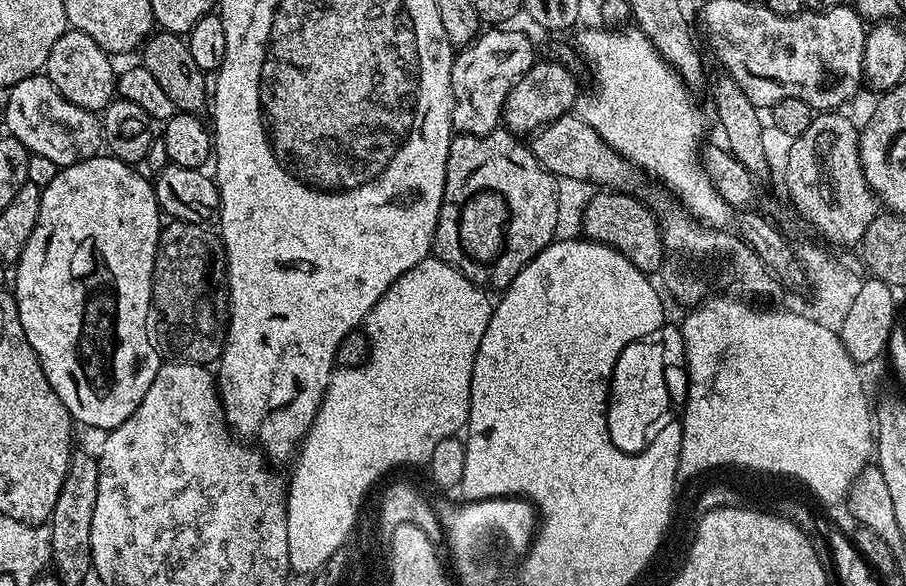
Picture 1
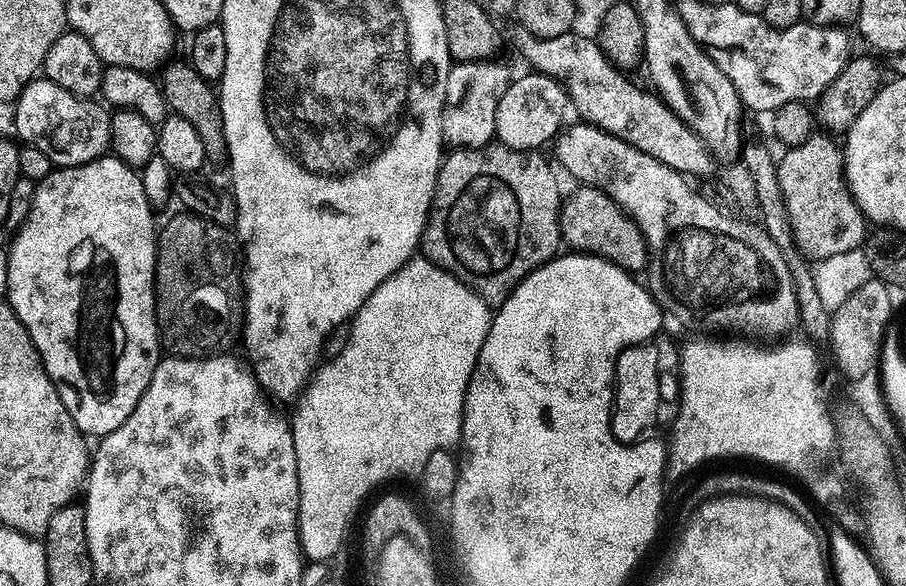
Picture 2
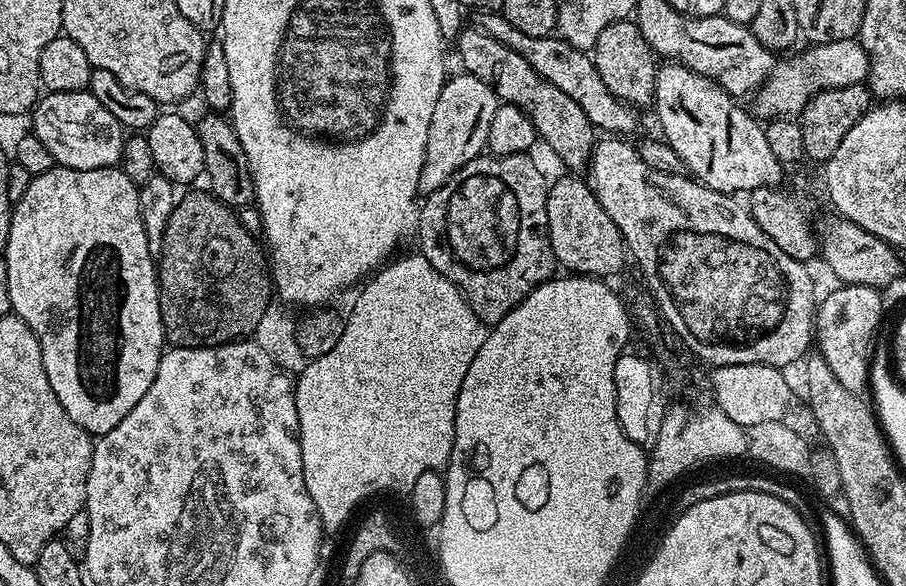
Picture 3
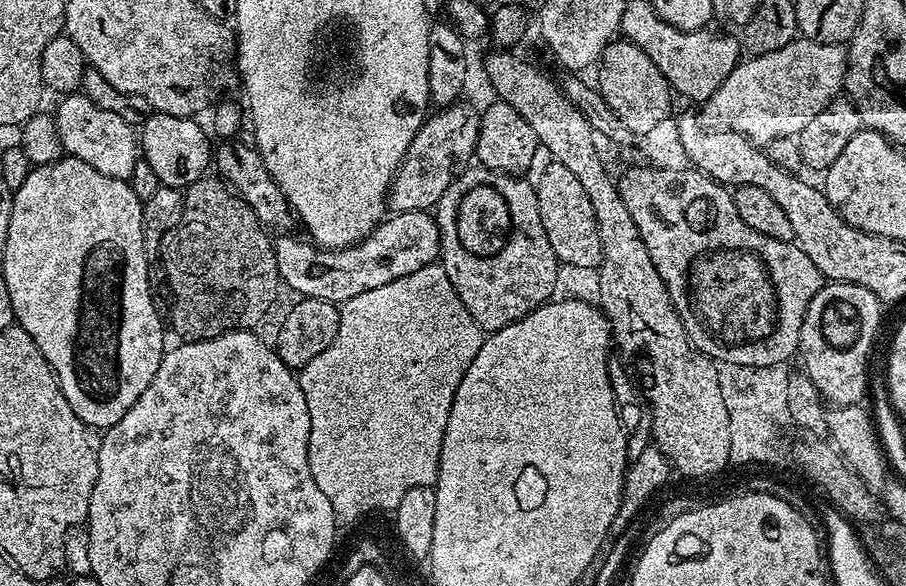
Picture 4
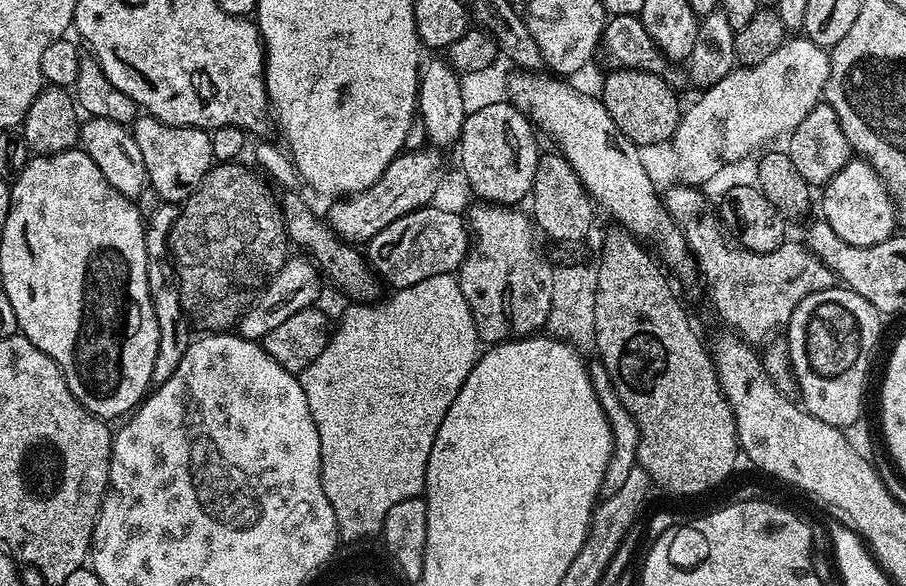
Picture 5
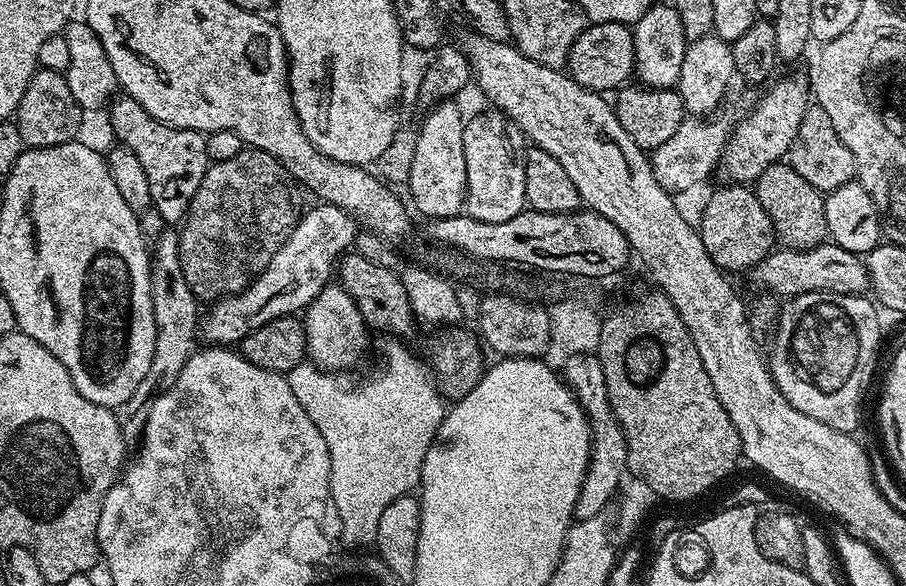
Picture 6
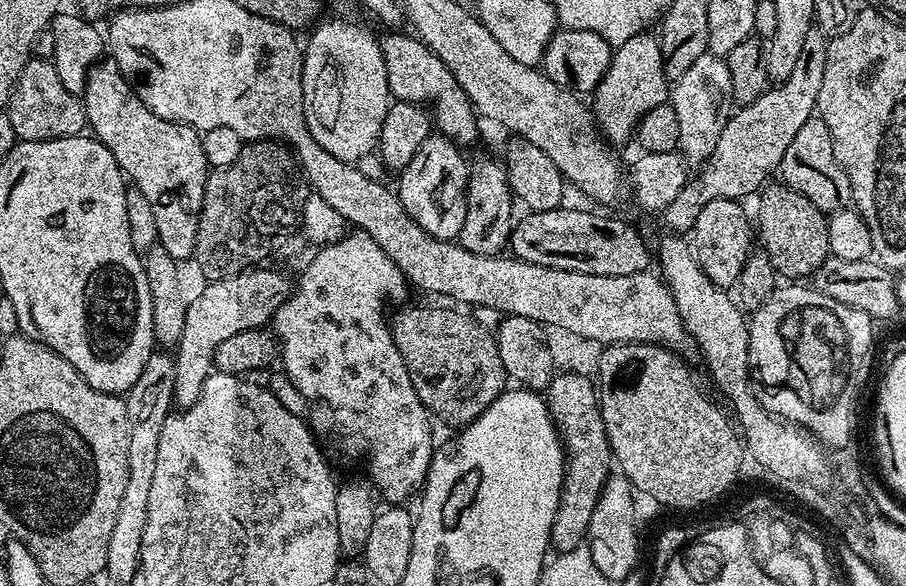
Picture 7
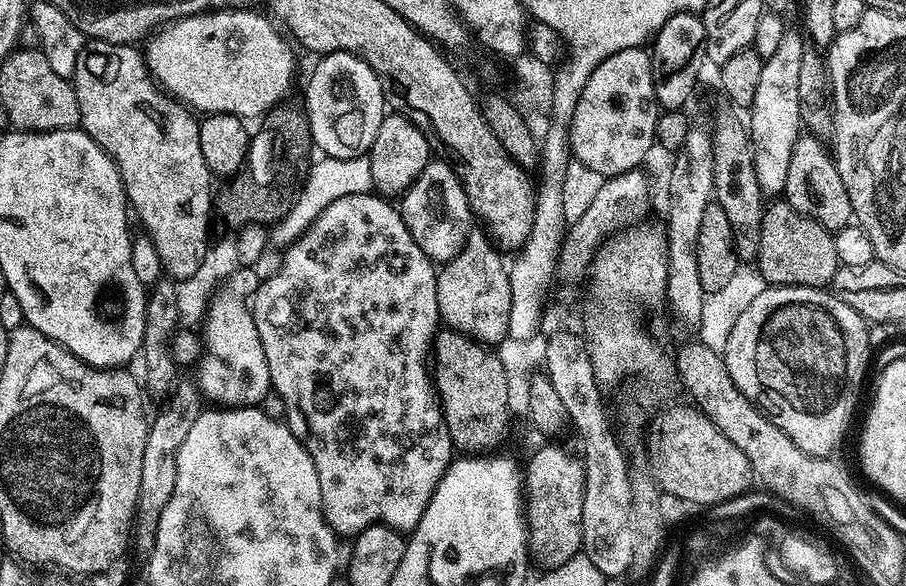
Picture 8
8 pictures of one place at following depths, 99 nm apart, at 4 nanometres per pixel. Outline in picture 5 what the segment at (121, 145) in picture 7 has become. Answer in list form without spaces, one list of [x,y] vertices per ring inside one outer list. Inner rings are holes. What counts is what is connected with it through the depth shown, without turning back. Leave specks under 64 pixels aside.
[[[147,114],[137,115],[130,125],[134,142],[142,153],[142,162],[146,162],[148,183],[161,201],[180,204],[198,190],[202,178],[211,170],[214,163],[210,135],[203,128],[183,128],[162,122]]]

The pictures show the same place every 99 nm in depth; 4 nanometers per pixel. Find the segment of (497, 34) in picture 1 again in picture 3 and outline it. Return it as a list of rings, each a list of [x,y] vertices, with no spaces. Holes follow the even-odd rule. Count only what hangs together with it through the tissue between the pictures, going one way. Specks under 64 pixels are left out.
[[[459,74],[445,79],[442,94],[438,94],[438,103],[434,105],[434,114],[430,114],[430,134],[426,134],[426,158],[420,175],[420,192],[427,194],[438,190],[466,162],[485,151],[490,134],[490,122],[498,101],[494,90],[478,78]]]

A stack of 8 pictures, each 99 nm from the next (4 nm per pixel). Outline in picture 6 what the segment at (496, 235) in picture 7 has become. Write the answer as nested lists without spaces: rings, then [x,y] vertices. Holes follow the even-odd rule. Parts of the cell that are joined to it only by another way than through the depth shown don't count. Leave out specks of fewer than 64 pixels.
[[[487,110],[477,116],[469,115],[464,121],[462,150],[466,150],[466,178],[468,179],[467,215],[478,218],[478,222],[510,222],[526,208],[526,141],[524,132],[505,112]]]

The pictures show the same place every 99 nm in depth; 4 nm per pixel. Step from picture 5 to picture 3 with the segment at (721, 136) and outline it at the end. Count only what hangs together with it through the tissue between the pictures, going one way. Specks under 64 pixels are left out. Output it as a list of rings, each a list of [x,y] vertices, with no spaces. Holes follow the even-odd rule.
[[[859,39],[830,42],[829,44],[814,44],[805,47],[801,56],[789,55],[775,65],[768,79],[760,85],[755,93],[756,108],[754,112],[760,118],[775,118],[777,116],[795,117],[803,112],[808,101],[827,88],[841,88],[864,84],[868,79],[870,58],[860,44]]]

